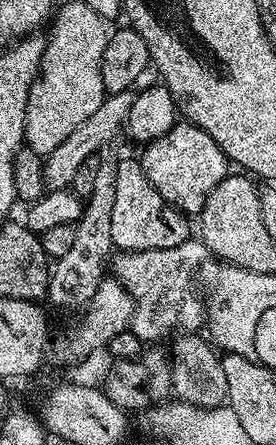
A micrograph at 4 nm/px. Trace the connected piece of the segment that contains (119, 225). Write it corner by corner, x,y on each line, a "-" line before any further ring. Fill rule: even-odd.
137,157
122,158
116,168
116,200
112,203
112,240
119,251
176,248
191,237
187,215
164,200
142,171

